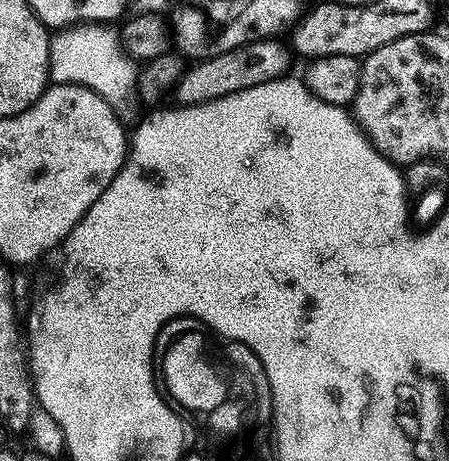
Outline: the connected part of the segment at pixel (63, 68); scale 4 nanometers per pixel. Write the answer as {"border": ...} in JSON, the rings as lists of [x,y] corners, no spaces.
{"border":[[[79,23],[58,30],[49,40],[49,78],[53,83],[78,83],[93,91],[96,98],[109,105],[125,103],[138,90],[139,67],[132,55],[125,51],[116,26],[106,23]]]}

